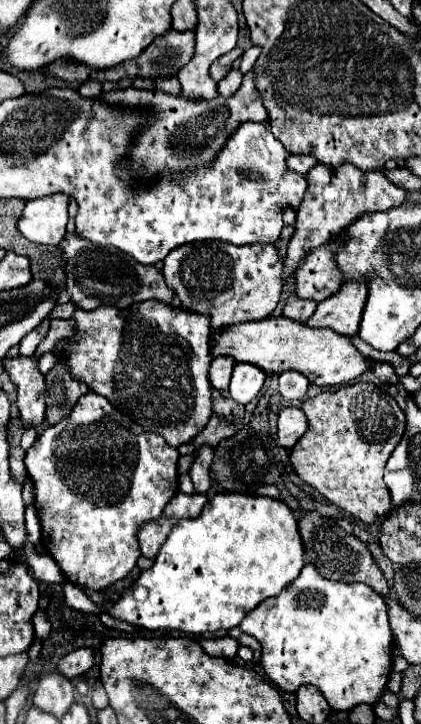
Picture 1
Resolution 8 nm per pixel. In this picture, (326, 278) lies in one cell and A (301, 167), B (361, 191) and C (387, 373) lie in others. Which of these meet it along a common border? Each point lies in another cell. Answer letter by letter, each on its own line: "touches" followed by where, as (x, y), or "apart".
A: apart
B: touches (312, 250)
C: apart

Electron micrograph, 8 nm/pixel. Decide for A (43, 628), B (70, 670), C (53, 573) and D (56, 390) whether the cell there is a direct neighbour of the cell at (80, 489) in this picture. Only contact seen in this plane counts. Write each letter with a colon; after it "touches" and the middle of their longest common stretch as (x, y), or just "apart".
A: apart
B: apart
C: touches (55, 562)
D: touches (70, 410)

